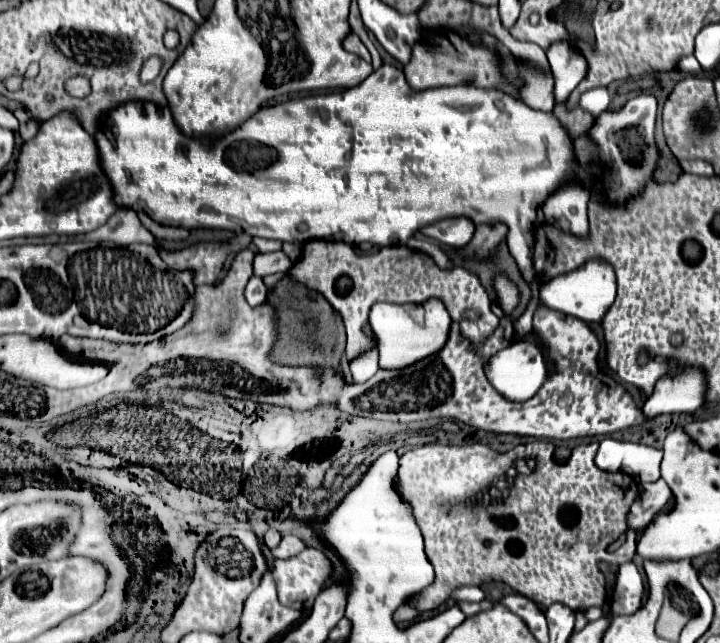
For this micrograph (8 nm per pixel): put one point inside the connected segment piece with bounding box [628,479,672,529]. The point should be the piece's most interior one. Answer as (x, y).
(653, 496)

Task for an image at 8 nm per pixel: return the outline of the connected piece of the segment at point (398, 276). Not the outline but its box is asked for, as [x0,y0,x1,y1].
[290,239,498,353]

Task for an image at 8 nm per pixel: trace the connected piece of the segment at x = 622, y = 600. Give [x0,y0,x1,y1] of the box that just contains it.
[612,563,644,615]

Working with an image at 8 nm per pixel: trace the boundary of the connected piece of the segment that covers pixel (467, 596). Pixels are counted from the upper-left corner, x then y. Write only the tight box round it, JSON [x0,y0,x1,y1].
[450,585,484,601]

